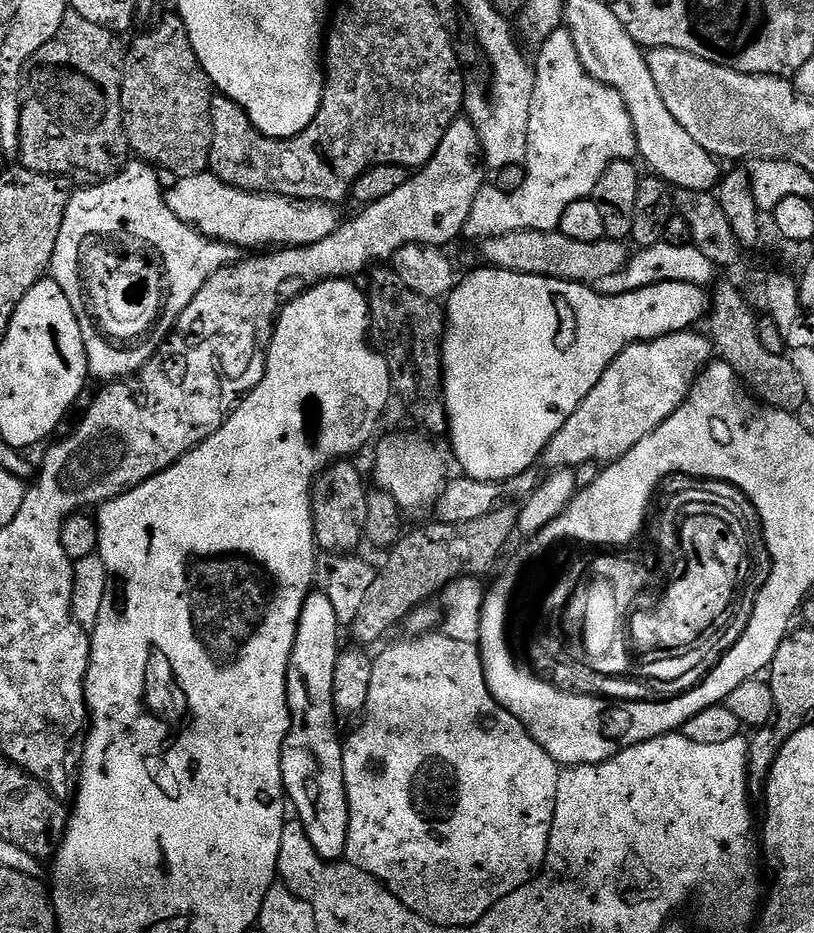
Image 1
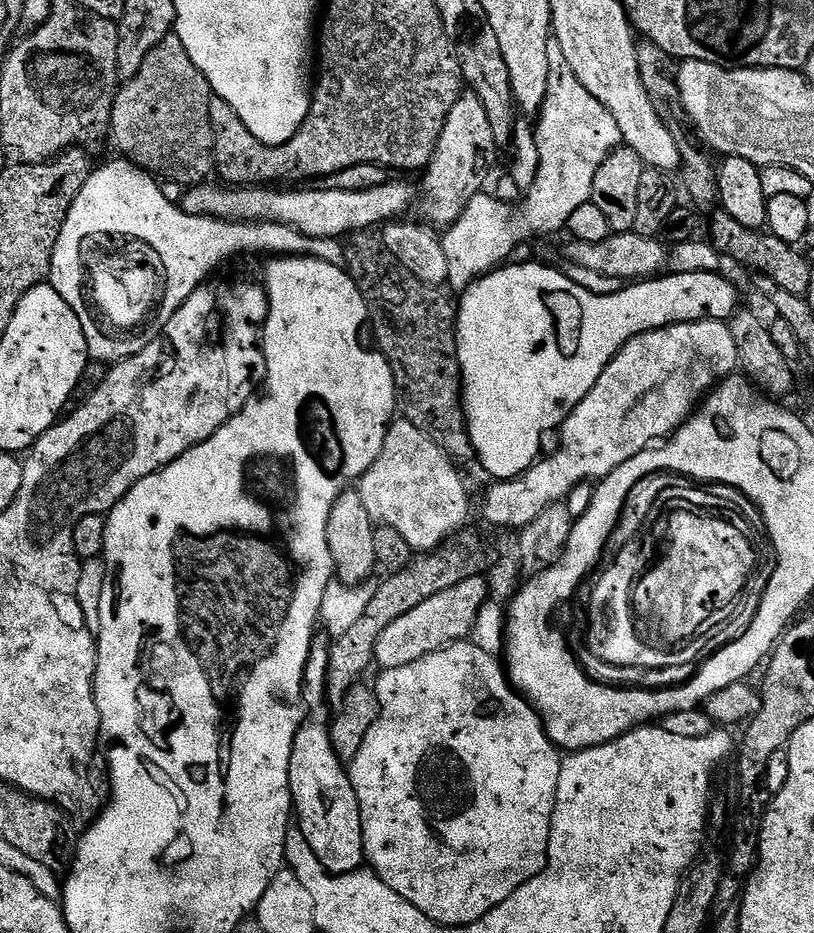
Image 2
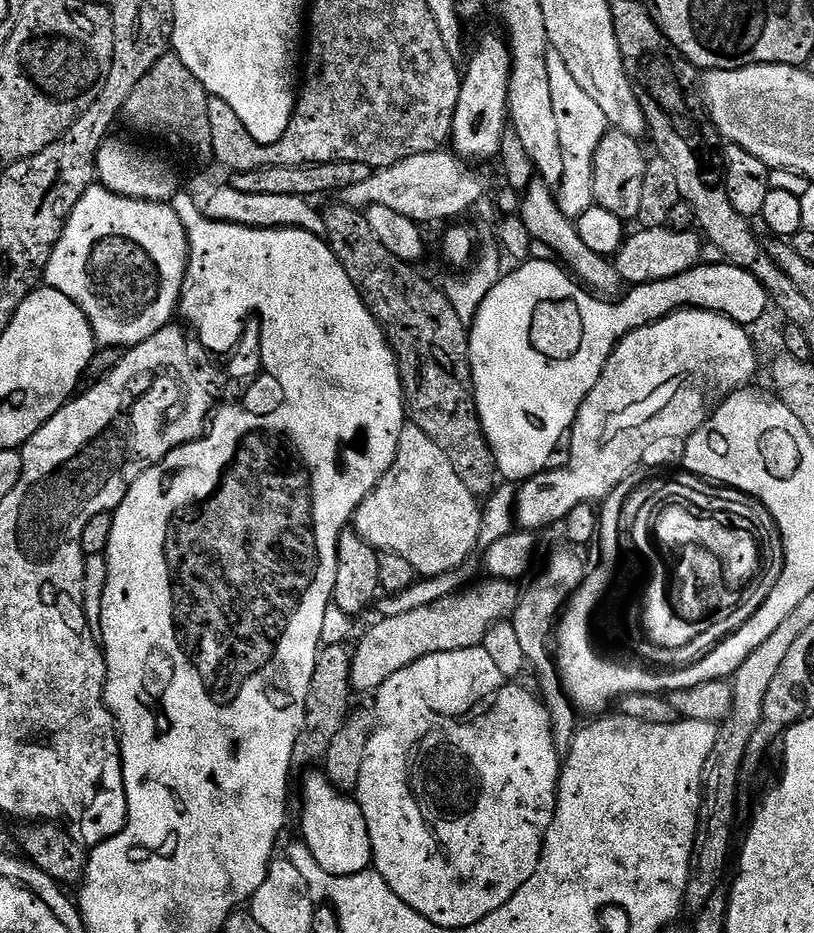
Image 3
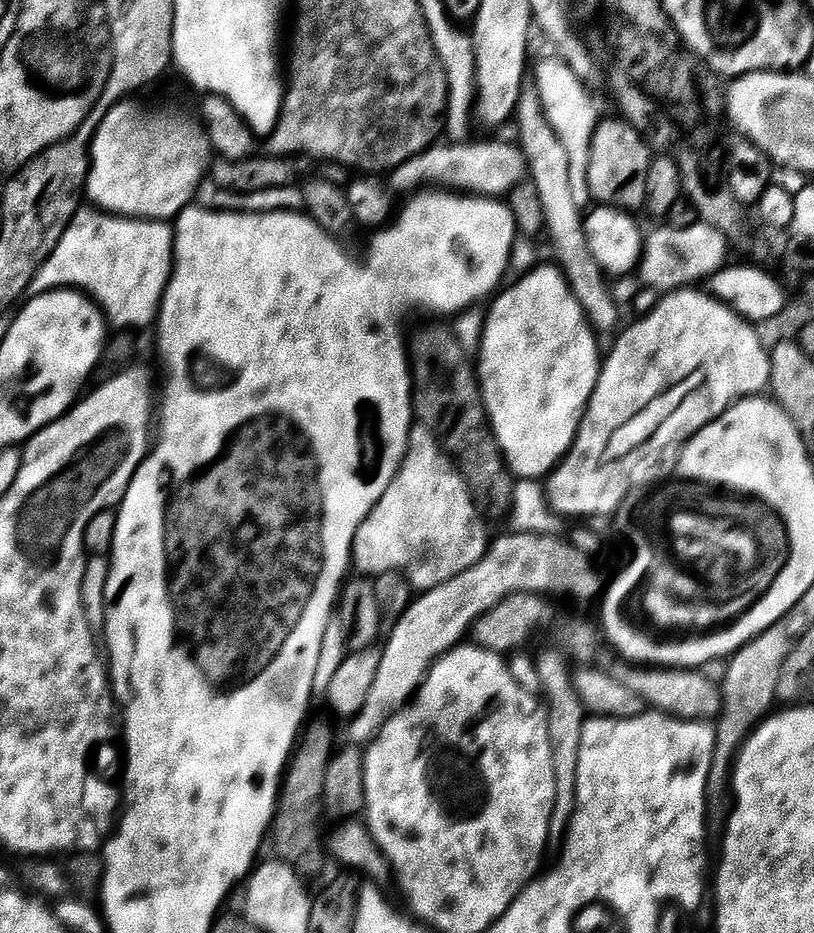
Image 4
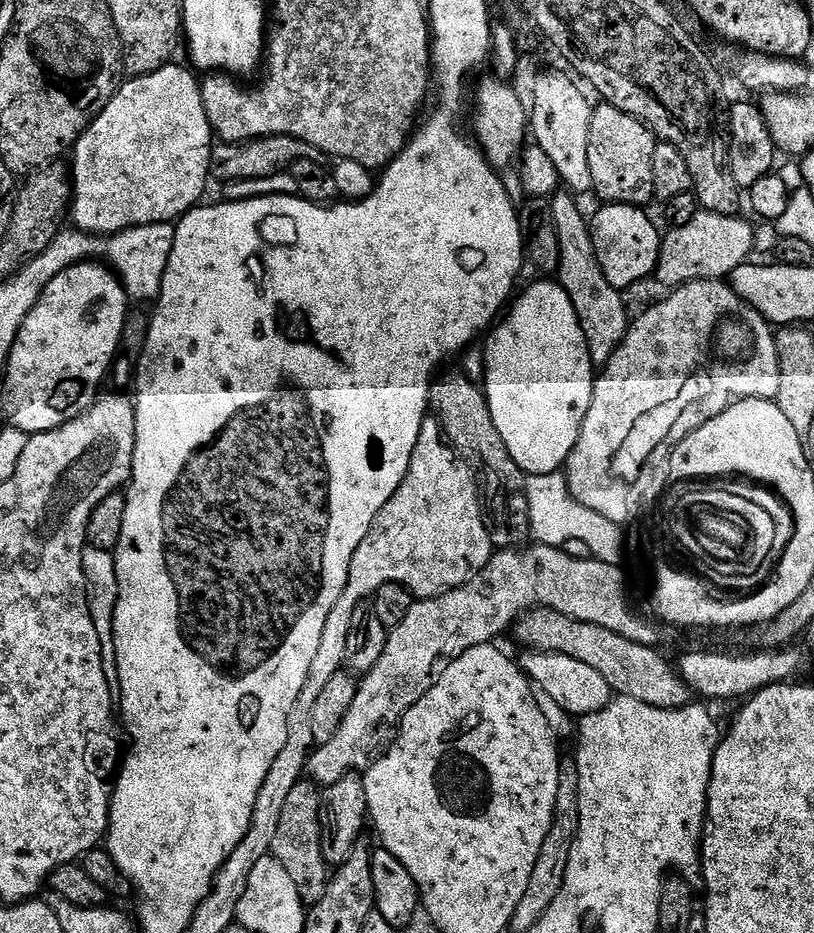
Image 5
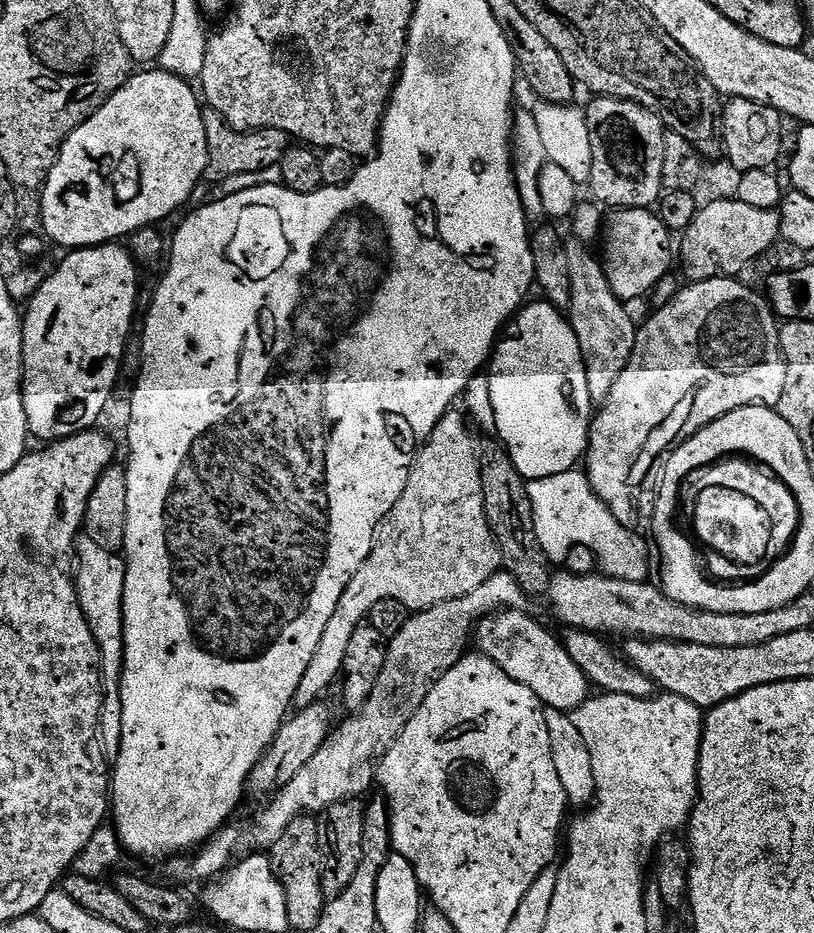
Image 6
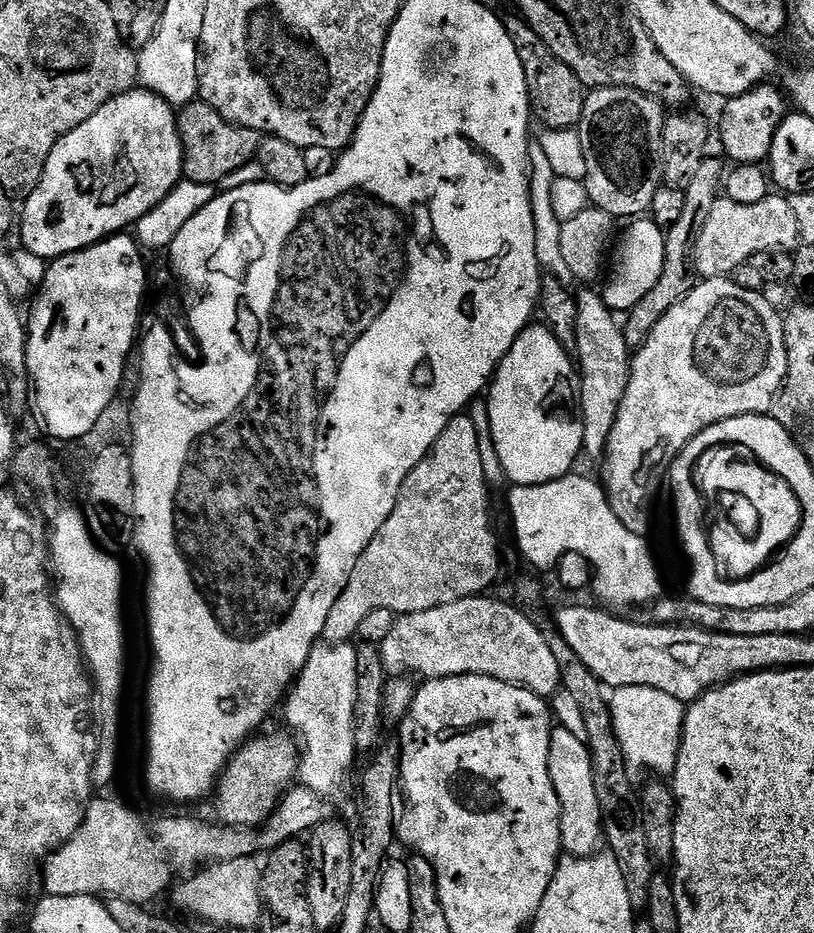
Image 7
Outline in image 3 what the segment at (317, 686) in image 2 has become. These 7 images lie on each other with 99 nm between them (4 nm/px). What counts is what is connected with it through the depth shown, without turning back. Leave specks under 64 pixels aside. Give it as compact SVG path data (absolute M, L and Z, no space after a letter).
M312 770L304 780L304 805L300 808L300 832L302 843L314 854L314 862L331 876L353 876L373 867L370 830L366 830L366 818L349 793L340 792L329 782L323 771Z

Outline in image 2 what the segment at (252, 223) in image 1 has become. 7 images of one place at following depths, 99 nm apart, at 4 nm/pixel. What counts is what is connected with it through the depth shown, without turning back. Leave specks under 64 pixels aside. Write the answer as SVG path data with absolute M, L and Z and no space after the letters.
M389 179L387 184L374 186L374 190L326 190L312 186L309 192L271 192L268 186L220 186L224 188L208 188L209 186L192 186L184 193L182 207L191 216L215 216L217 220L238 220L255 222L272 220L275 224L288 224L297 228L302 234L314 238L344 238L353 232L363 232L395 221L408 207L413 207L417 199L417 189L412 189L404 180Z

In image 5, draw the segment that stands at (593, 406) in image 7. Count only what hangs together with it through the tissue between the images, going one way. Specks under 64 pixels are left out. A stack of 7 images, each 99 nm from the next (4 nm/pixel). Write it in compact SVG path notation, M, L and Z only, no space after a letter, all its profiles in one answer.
M572 200L566 201L564 208L568 211L568 216L556 216L556 233L560 243L558 282L566 290L578 314L580 329L588 347L588 357L592 359L593 365L603 366L623 342L630 327L630 315L624 309L624 296L607 281L602 266L595 258L594 243L591 241L586 216L576 209Z

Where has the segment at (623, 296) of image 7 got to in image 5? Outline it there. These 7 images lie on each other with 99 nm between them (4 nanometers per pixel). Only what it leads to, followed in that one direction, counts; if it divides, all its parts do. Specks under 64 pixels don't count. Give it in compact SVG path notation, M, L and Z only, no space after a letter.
M604 204L589 219L589 234L594 243L595 258L602 266L607 281L617 291L625 291L646 276L655 273L657 258L660 257L662 234L654 226L645 209L630 204Z

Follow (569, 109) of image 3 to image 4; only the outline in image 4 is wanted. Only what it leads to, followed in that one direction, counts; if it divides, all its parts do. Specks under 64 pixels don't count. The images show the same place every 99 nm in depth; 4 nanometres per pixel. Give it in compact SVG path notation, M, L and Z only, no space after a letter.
M559 58L544 60L537 66L534 88L539 94L543 112L551 128L555 130L557 138L562 142L568 155L570 194L574 194L574 202L581 210L587 209L592 200L588 189L588 154L598 123L596 104L584 89L587 88L585 81L576 76L574 70L570 70L570 66Z

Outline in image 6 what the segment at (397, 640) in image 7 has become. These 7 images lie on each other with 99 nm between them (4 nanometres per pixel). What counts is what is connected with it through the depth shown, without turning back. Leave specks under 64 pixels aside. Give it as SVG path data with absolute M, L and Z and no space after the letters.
M501 610L485 616L474 632L474 640L480 643L479 651L489 656L514 682L530 686L545 708L571 714L589 699L590 681L587 674L566 654L563 643L556 640L524 610Z

